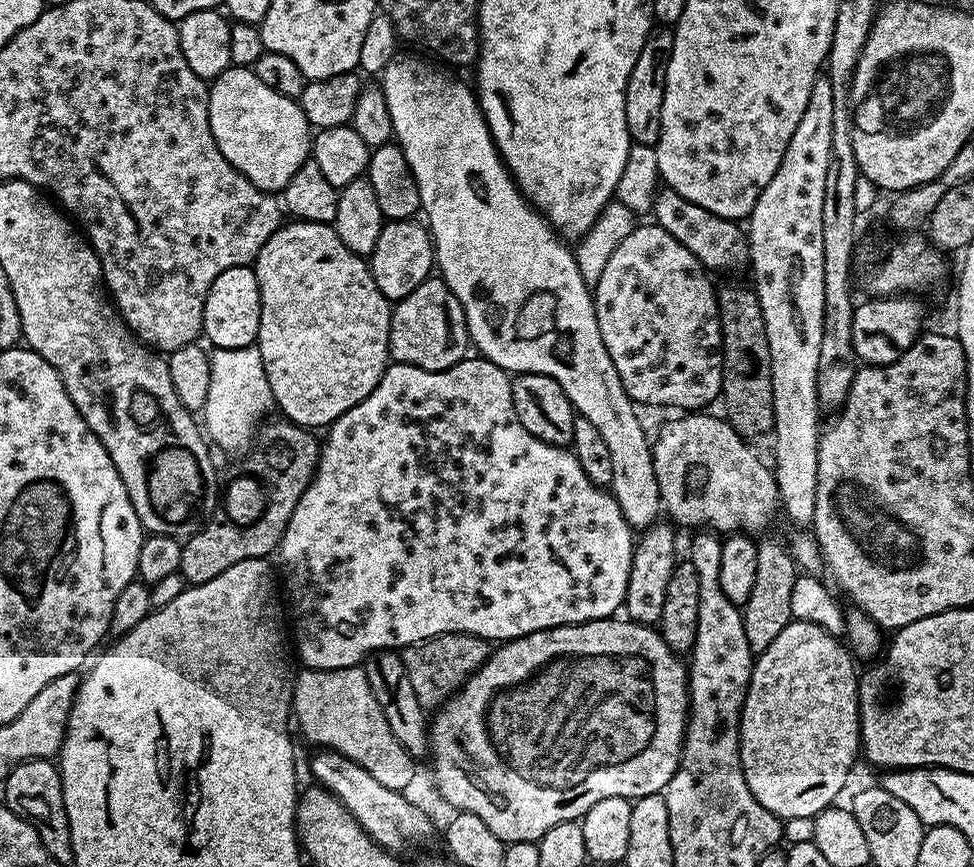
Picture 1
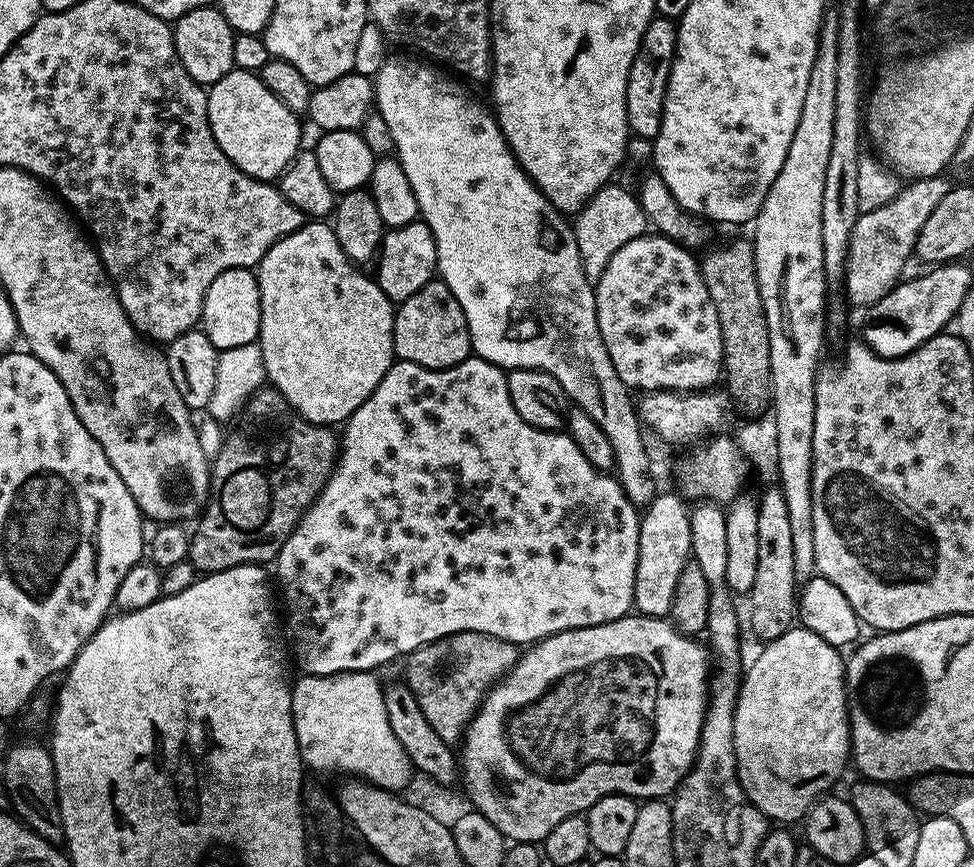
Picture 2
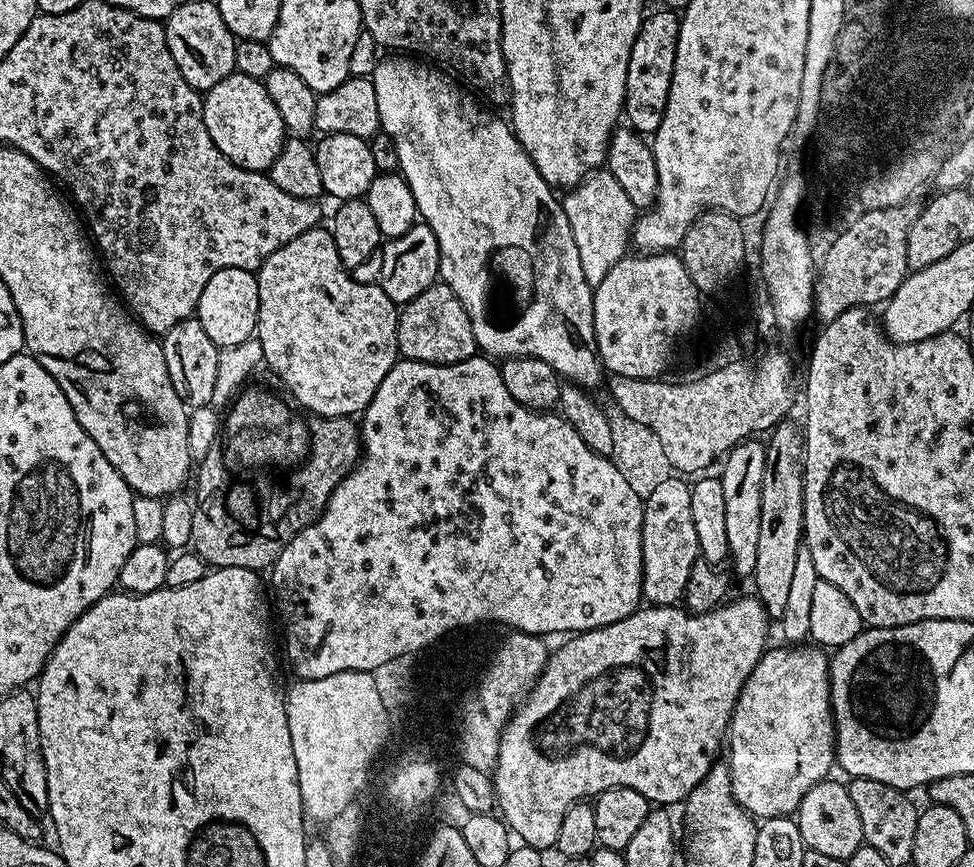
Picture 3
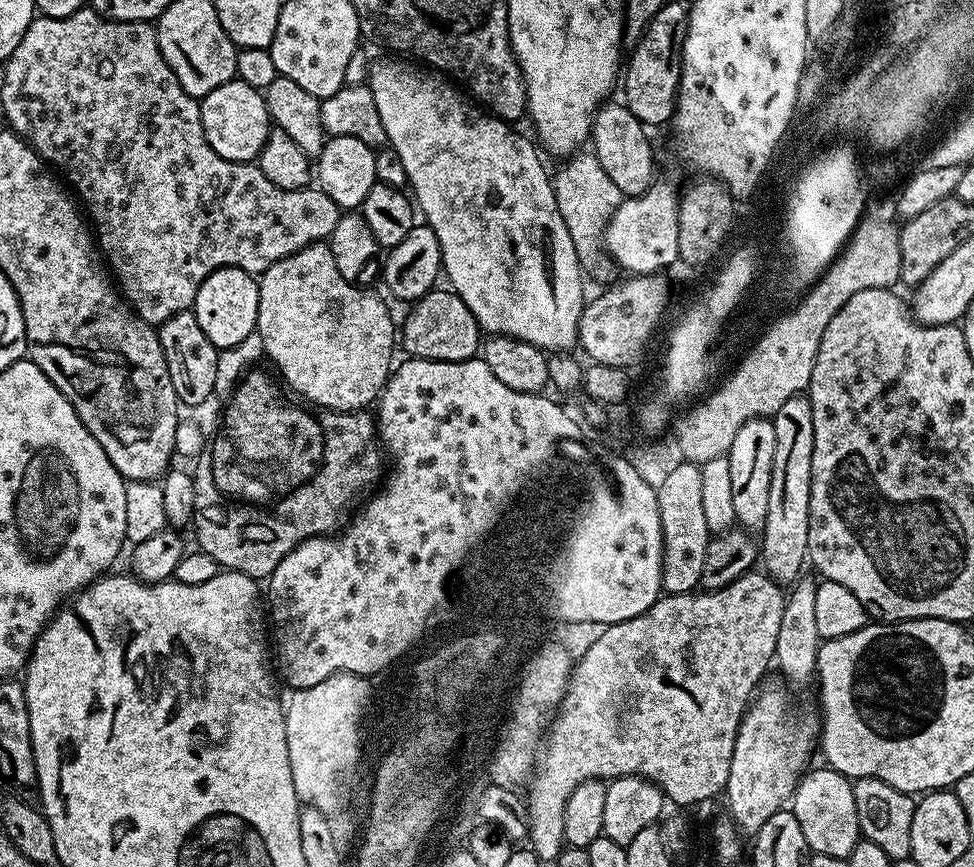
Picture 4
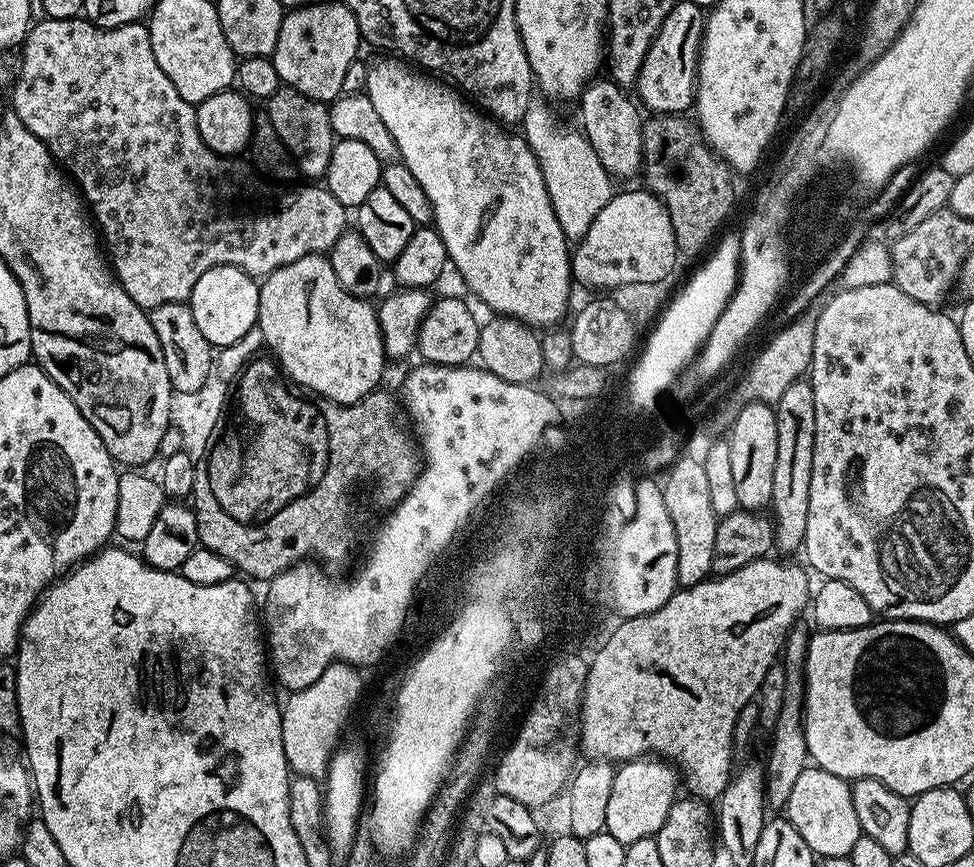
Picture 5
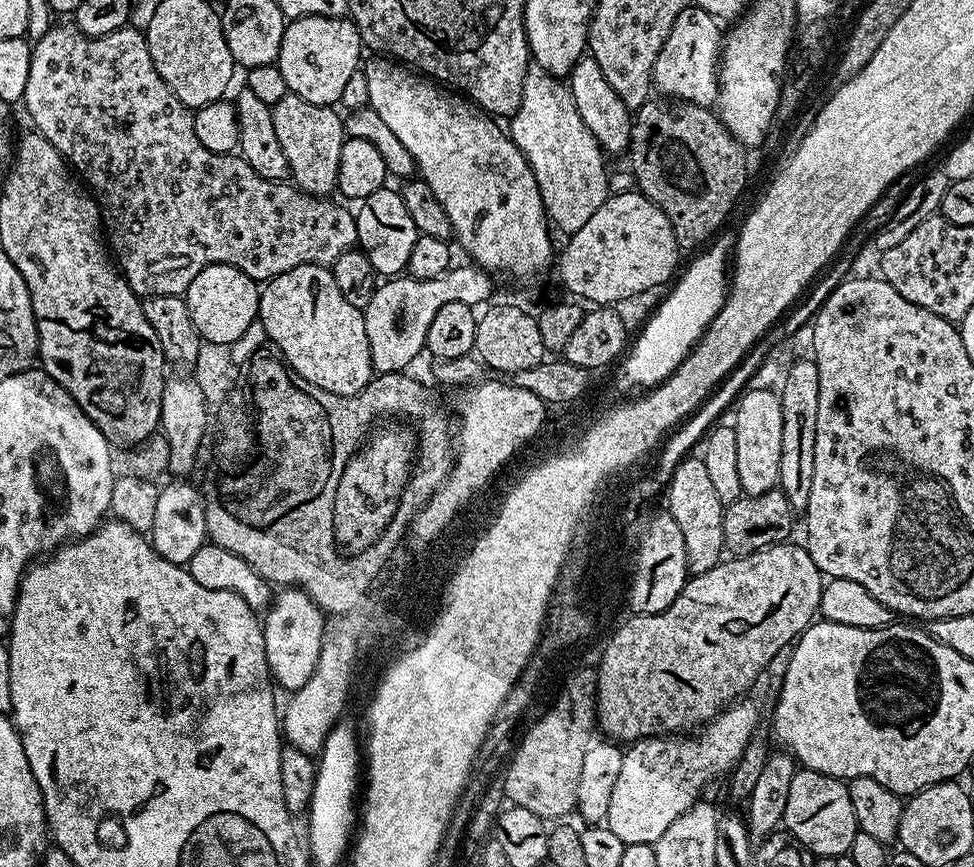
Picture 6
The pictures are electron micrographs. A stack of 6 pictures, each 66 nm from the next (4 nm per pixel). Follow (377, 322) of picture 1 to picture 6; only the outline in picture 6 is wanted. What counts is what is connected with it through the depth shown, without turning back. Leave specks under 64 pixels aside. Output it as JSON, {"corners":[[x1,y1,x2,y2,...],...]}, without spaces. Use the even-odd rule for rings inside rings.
{"corners":[[303,264,267,281,260,294,258,318,269,341,276,343,275,351,307,384,330,390,330,394,353,396,373,383,370,338,366,338,363,311,342,298,331,267]]}

